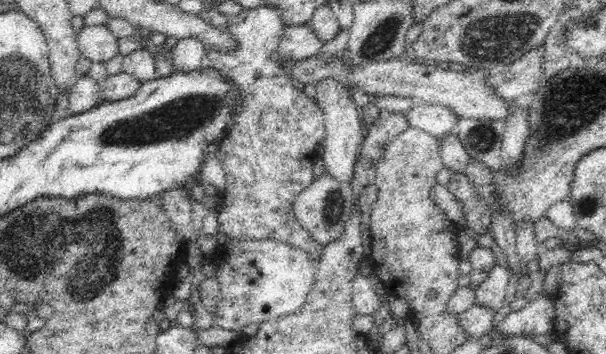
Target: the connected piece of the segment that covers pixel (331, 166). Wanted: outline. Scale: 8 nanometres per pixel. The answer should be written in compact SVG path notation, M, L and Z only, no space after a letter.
M320 80L316 85L316 102L324 114L326 134L324 152L319 156L324 161L324 168L328 174L337 178L340 182L350 185L354 178L354 164L358 160L359 150L366 136L365 126L361 118L361 110L354 102L351 89L336 80Z

